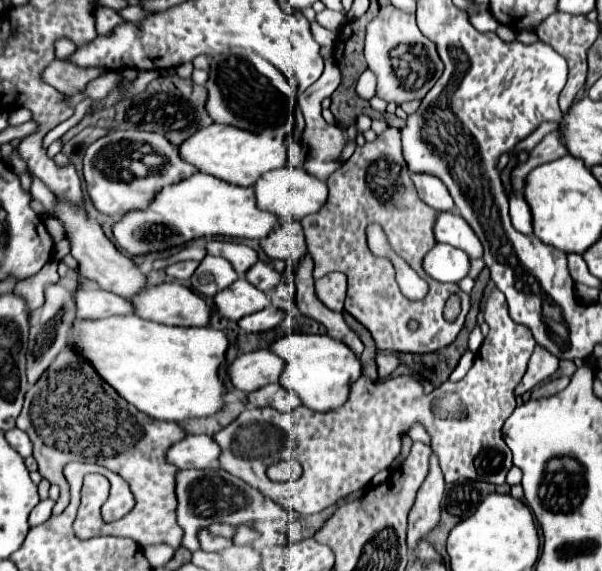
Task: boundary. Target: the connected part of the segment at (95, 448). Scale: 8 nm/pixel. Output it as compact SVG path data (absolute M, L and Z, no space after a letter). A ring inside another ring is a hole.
M64 348L58 358L52 362L52 366L44 372L44 376L28 390L24 408L18 416L20 430L24 430L34 446L34 460L38 464L38 472L42 478L46 478L50 484L60 486L60 498L54 504L52 514L60 514L66 508L66 492L68 484L66 478L62 476L62 468L68 462L90 462L90 464L102 464L104 468L110 468L112 472L118 472L128 484L130 490L134 492L134 508L126 514L126 518L114 522L106 523L100 516L100 506L104 504L106 496L100 496L92 484L82 486L82 504L78 508L78 516L74 520L74 534L80 536L80 540L94 538L94 536L126 536L138 542L140 546L152 546L152 544L168 544L174 550L180 548L182 544L182 528L176 524L176 494L174 494L174 478L178 468L168 464L164 460L166 450L182 440L186 434L182 428L178 428L174 422L162 422L146 416L144 412L136 410L130 406L124 398L118 396L118 392L106 384L104 380L98 380L96 370L78 354L72 352L72 348Z

